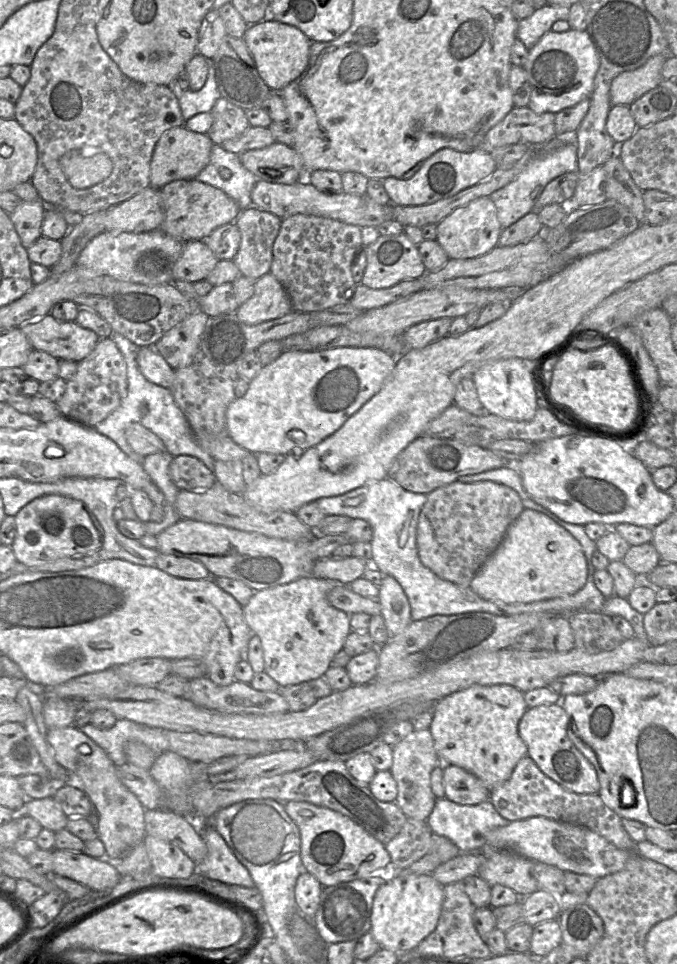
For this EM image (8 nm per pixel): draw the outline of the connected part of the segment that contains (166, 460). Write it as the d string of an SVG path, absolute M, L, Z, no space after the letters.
M167 451L149 454L142 458L141 465L149 475L151 481L161 490L165 496L162 505L164 518L161 522L144 522L146 534L157 535L167 527L173 525L181 519L174 505L176 502L179 488L170 478L169 466L173 456Z

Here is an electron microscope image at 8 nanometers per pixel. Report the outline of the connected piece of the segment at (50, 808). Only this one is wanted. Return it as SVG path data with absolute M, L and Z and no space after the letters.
M53 797L26 800L22 813L35 819L43 829L58 832L66 828L67 816L54 801Z

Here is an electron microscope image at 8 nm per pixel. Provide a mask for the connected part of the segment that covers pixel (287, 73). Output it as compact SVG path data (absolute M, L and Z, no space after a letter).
M266 18L259 23L249 25L243 40L255 61L259 75L274 92L282 91L308 66L311 41L295 26Z

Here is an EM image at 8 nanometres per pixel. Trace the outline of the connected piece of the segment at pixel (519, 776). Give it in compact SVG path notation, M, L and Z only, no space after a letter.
M528 756L516 765L509 780L490 791L489 800L496 811L510 822L545 817L584 826L601 835L619 849L636 852L636 846L622 824L622 818L605 805L598 794L577 794L547 777Z

